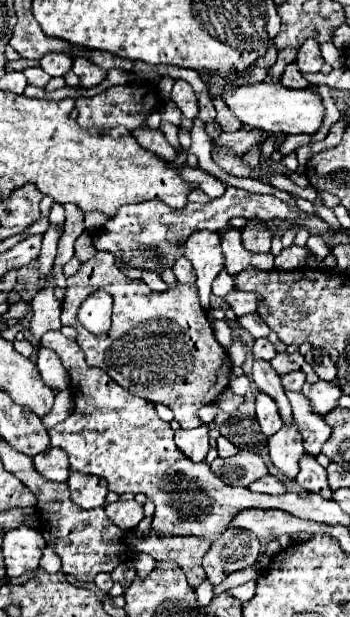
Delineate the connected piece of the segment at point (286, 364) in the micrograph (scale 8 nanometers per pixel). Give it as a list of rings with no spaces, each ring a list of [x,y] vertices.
[[[294,352],[294,354],[276,354],[274,358],[272,358],[272,368],[280,374],[280,376],[284,376],[284,374],[288,374],[288,372],[294,372],[294,370],[302,370],[306,376],[308,376],[308,382],[318,382],[320,378],[314,374],[314,370],[310,368],[310,364],[304,360],[304,356],[302,354],[298,354],[298,352]]]

